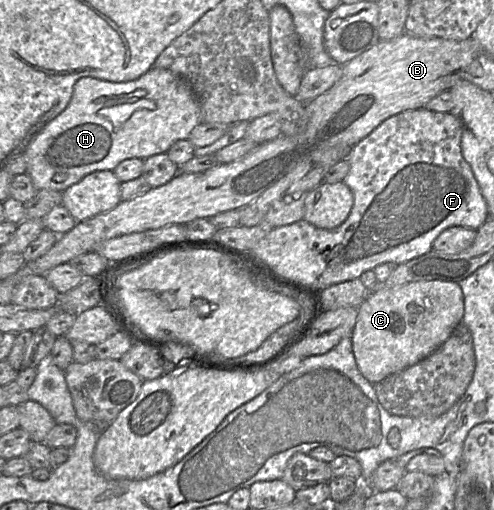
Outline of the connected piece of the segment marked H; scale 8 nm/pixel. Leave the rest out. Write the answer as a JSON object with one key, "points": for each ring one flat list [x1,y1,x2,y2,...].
{"points":[[152,67,140,77,125,82,112,82,94,77,82,77,73,86,67,107,47,123,30,141,24,151,26,173,34,187,63,192,95,171,111,170,131,158,146,158,167,153,178,140,188,139,192,130,202,122,198,98,192,86,170,70]]}

